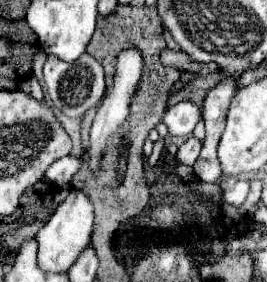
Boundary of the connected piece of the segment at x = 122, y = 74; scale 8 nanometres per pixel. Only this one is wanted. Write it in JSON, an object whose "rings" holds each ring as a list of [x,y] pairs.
{"rings":[[[126,49],[118,55],[118,63],[116,63],[116,77],[114,77],[114,87],[108,93],[108,97],[104,99],[102,107],[96,113],[94,125],[90,129],[90,169],[96,173],[100,169],[100,157],[102,151],[108,143],[108,139],[120,129],[120,125],[126,121],[128,117],[128,107],[130,107],[130,99],[134,97],[134,91],[138,87],[140,81],[140,71],[142,71],[142,57],[138,49]]]}

